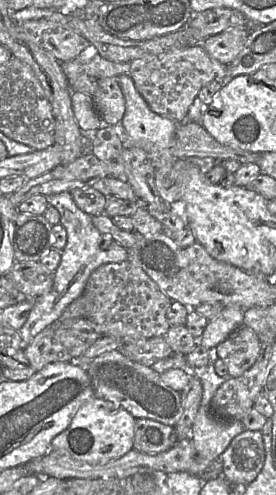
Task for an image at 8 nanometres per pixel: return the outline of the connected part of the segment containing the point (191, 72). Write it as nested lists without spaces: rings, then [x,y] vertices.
[[[202,44],[177,47],[132,60],[128,64],[128,74],[149,108],[176,123],[188,121],[189,108],[203,86],[211,81],[226,84],[231,79],[227,75],[227,65],[211,57]]]

